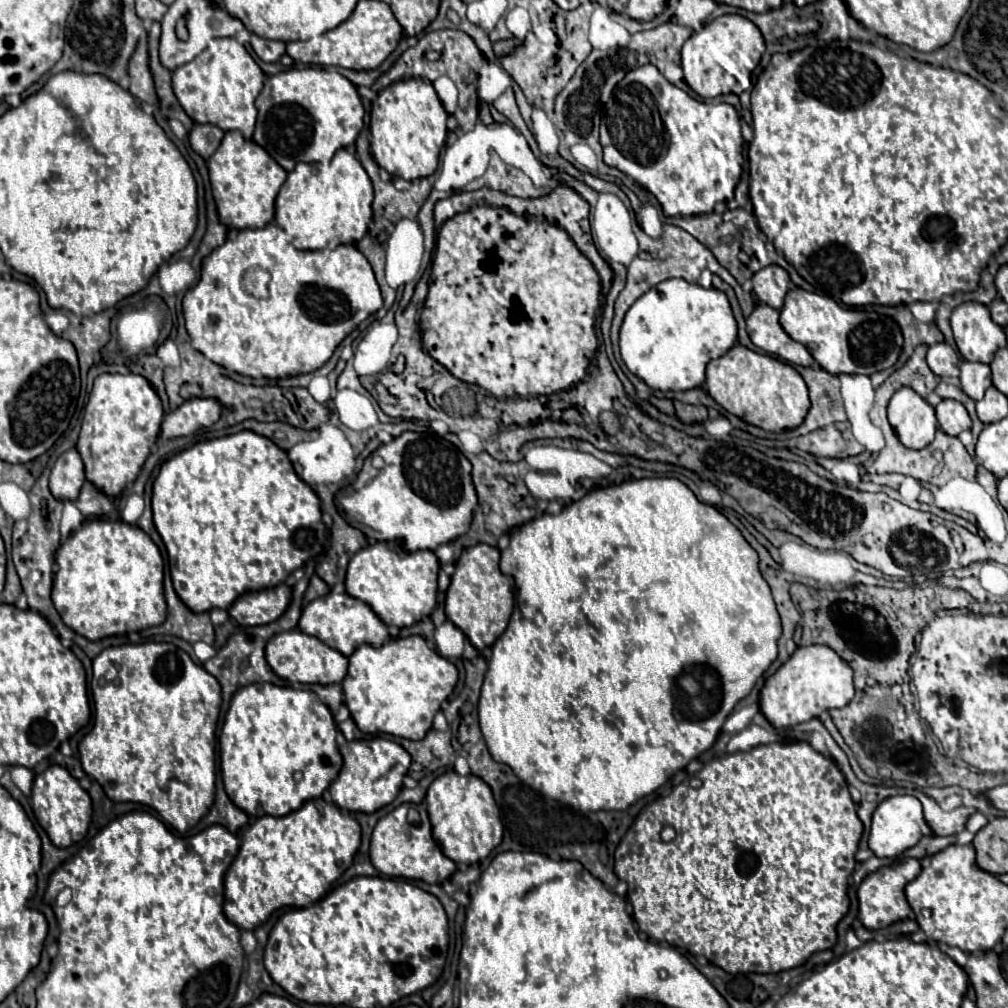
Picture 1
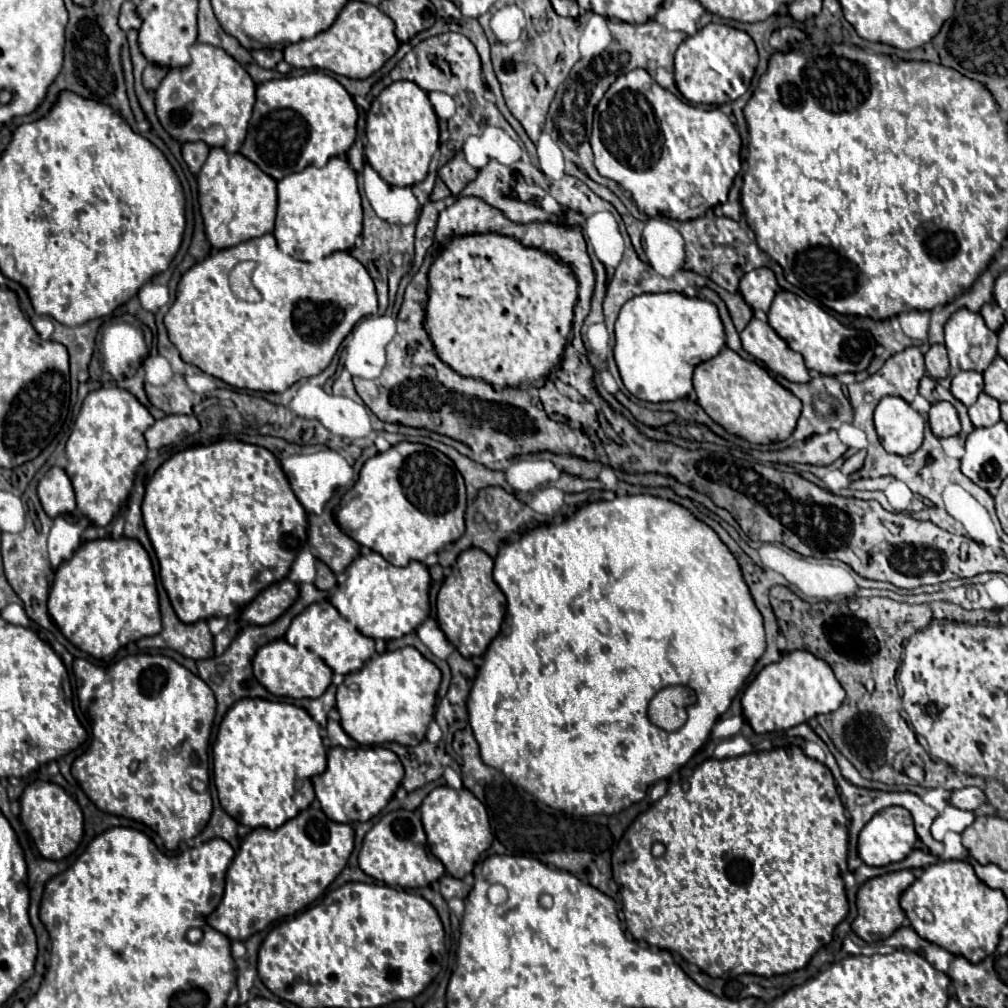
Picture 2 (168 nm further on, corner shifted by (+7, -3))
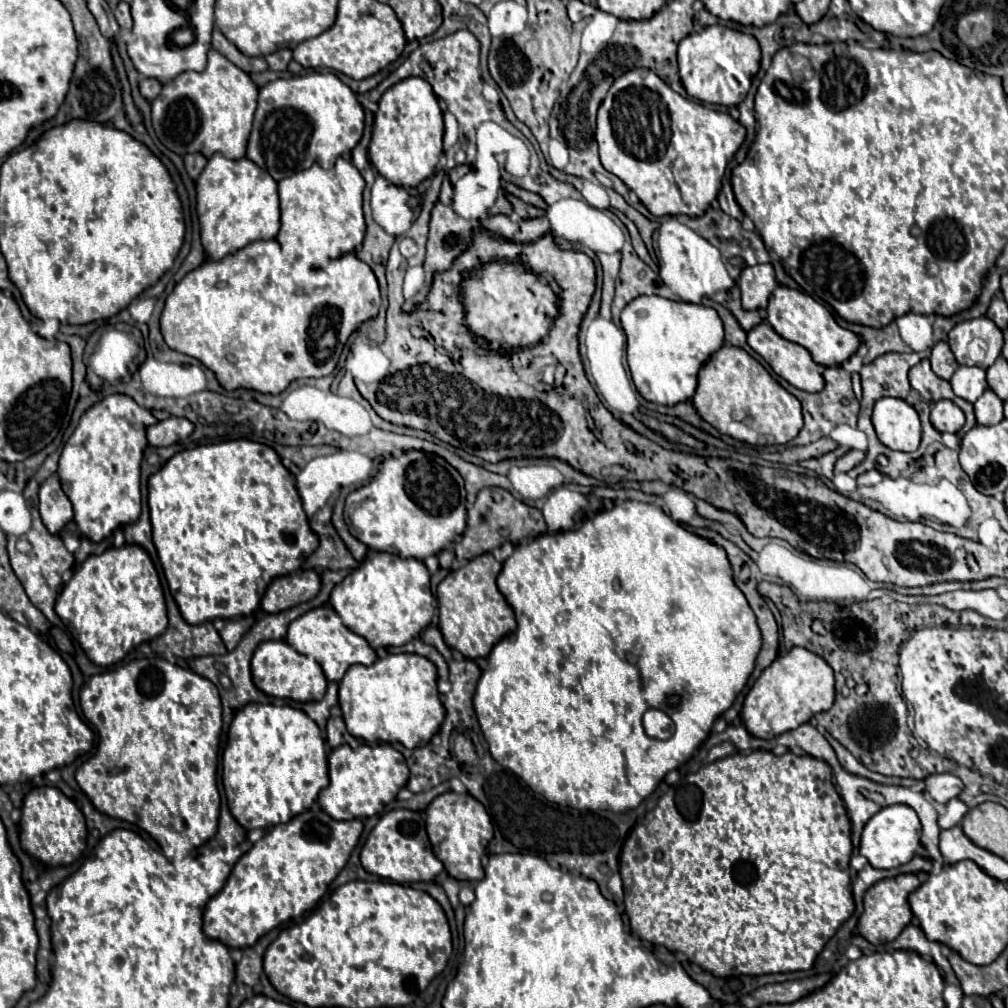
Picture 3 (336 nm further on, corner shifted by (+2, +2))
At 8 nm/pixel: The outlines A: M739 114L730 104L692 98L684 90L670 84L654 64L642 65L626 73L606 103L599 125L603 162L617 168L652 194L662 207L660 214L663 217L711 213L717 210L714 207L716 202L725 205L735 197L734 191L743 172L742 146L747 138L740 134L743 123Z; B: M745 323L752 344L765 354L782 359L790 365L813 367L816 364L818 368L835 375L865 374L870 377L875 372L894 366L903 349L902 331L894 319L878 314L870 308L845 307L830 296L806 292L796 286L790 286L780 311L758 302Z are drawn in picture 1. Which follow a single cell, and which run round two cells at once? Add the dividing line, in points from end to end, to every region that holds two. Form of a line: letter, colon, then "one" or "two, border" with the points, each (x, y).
A: one
B: two, border (779, 311), (778, 321), (783, 330), (807, 349), (815, 363)

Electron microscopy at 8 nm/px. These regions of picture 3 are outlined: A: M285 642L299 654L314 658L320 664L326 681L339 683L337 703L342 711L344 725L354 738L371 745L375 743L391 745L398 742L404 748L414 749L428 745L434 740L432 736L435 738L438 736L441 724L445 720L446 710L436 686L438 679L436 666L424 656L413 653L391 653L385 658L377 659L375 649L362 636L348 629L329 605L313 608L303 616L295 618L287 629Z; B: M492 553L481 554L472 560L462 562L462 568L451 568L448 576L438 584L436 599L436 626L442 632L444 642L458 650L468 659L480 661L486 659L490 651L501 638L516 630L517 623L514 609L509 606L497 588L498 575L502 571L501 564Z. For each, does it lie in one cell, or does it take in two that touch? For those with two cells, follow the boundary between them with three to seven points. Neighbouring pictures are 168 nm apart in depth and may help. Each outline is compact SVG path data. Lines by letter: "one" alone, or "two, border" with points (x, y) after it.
A: two, border (377, 660), (369, 665), (352, 665), (343, 674), (339, 683)
B: one

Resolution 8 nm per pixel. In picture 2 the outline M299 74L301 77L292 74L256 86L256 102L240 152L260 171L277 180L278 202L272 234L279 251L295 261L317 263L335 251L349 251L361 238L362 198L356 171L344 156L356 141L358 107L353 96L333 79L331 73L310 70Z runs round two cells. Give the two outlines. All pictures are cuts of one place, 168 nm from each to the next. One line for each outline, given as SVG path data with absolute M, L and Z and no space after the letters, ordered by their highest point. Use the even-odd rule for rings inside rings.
M322 70L303 71L301 77L295 74L270 79L256 86L256 102L249 121L241 154L251 159L260 171L267 173L277 182L287 175L303 171L308 166L324 167L329 159L344 156L356 141L358 110L353 96L345 87L333 79L331 73Z
M345 156L329 159L324 167L308 166L277 182L278 202L273 236L283 255L317 263L335 251L349 251L362 234L363 209L357 174Z

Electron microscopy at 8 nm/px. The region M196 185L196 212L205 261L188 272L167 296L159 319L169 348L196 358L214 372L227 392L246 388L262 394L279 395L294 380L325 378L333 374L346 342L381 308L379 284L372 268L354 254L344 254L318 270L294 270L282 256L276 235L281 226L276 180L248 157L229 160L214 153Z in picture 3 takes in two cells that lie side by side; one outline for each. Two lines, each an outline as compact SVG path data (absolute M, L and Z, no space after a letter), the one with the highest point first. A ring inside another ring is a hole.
M214 153L195 185L201 246L207 259L220 261L249 243L276 239L281 226L278 185L248 157L229 160Z
M275 239L257 240L256 242L249 243L245 248L237 250L234 254L230 254L220 259L220 261L206 258L200 267L188 272L181 281L174 284L174 290L167 296L159 319L163 338L169 348L186 356L196 358L196 360L202 363L202 366L214 372L220 386L227 392L246 388L246 390L253 390L262 394L279 395L290 388L294 380L325 378L332 375L346 342L352 338L355 331L363 328L367 321L376 318L378 310L381 308L380 290L378 289L379 284L376 275L373 274L373 270L368 264L361 262L354 254L344 254L344 256L337 258L334 262L328 262L326 266L318 268L318 270L294 270L294 266L290 264L288 257L282 256L280 244Z

